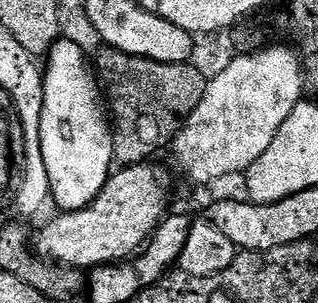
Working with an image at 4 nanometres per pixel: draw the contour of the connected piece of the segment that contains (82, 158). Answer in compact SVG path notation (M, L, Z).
M61 37L46 56L43 77L43 112L41 113L41 153L45 157L45 173L49 173L51 199L60 212L80 211L89 206L105 189L113 174L113 127L105 110L105 99L101 94L101 83L79 43Z

